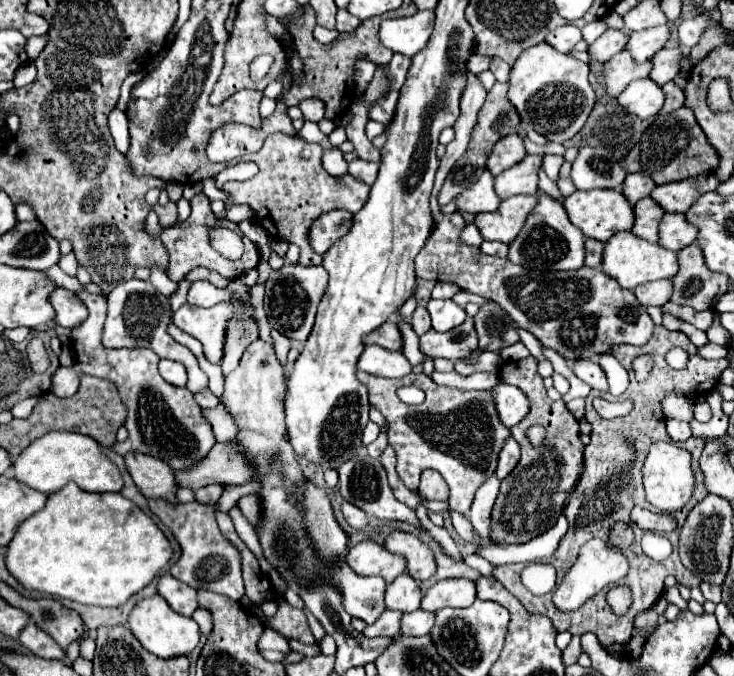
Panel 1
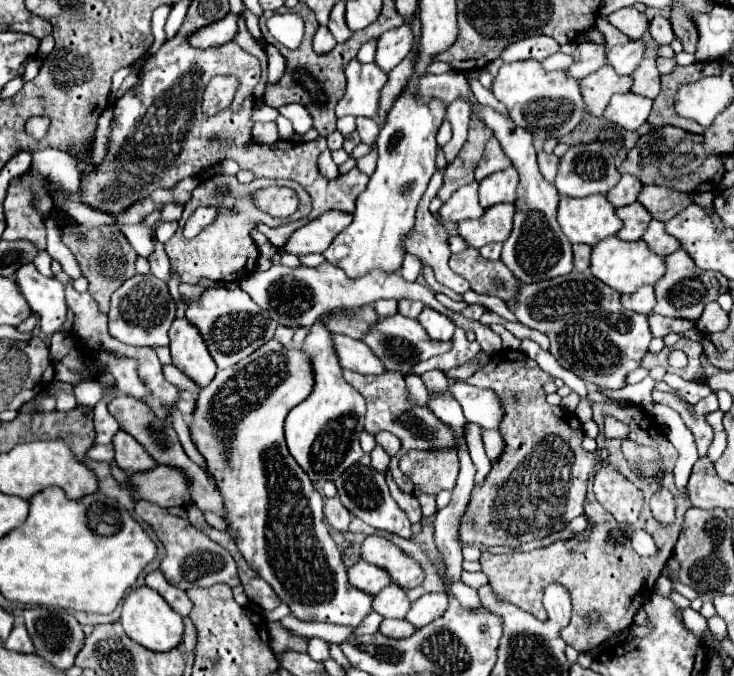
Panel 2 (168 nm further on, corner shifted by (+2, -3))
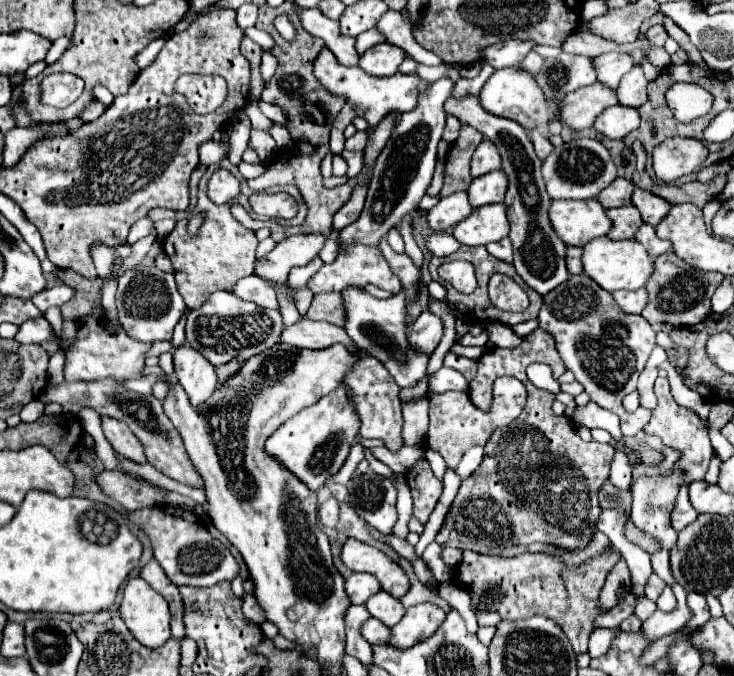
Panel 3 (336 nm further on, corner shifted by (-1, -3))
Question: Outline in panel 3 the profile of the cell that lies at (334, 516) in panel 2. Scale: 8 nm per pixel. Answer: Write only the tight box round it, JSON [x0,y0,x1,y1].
[318,497,338,527]

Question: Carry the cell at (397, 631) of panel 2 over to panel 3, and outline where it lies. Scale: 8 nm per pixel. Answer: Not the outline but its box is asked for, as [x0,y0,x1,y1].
[360,619,390,645]

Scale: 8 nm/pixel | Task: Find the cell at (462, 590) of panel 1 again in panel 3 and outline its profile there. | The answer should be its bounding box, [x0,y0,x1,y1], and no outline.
[386,603,446,649]

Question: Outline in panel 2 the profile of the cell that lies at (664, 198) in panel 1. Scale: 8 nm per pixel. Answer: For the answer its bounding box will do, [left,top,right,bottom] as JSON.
[637,185,693,221]

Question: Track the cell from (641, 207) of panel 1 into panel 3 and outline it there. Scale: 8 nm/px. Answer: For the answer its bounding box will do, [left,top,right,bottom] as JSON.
[606,205,642,239]

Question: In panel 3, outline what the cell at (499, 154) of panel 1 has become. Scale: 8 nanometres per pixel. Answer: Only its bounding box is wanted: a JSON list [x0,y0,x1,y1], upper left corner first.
[472,139,500,177]

